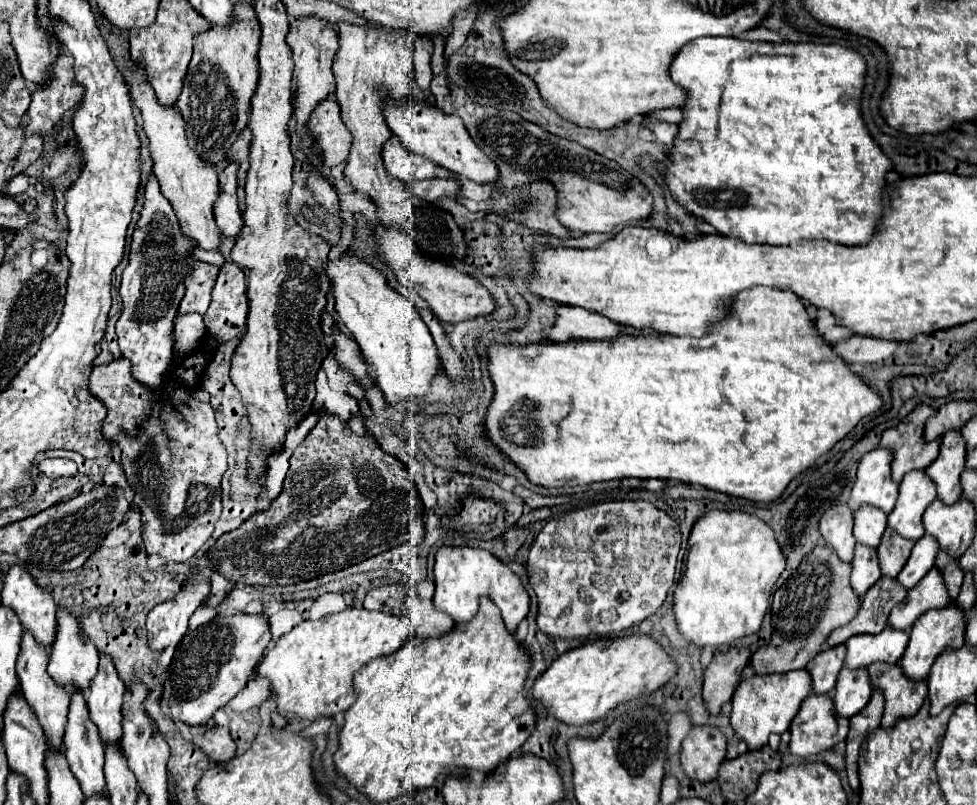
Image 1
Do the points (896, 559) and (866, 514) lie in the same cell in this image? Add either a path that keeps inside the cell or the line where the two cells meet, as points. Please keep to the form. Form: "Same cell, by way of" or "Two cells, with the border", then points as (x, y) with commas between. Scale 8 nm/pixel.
Two cells, with the border (876, 549), (879, 547), (879, 544), (881, 544), (883, 534), (886, 532), (886, 529), (888, 527)

